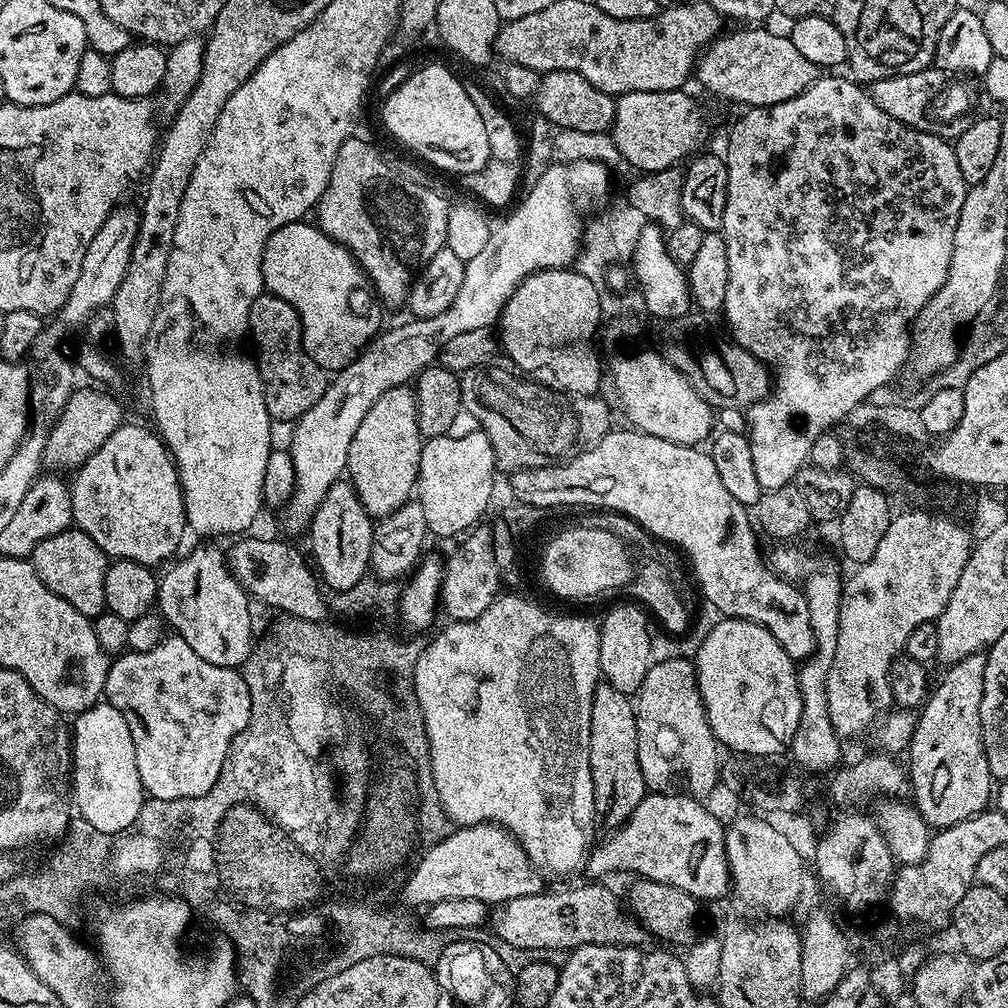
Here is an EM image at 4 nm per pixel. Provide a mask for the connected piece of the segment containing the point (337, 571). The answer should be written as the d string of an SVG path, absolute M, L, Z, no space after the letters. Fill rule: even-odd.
M344 478L336 480L334 486L330 486L324 501L318 506L316 517L310 525L312 548L316 551L314 564L323 583L329 584L329 589L352 587L365 575L369 567L373 529L373 517L368 515L368 511L356 497L356 491L352 489L351 483Z

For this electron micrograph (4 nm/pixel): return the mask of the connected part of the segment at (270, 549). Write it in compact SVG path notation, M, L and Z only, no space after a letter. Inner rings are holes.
M240 538L235 541L236 544L232 549L227 549L226 559L228 561L228 569L234 574L234 578L238 581L245 592L248 593L252 600L260 600L264 607L269 610L275 610L277 613L285 616L297 616L298 618L308 619L315 624L327 621L330 611L327 602L324 600L325 593L322 591L321 585L318 583L317 573L314 571L313 565L304 561L304 556L292 544L287 544L284 540L244 540L248 538Z

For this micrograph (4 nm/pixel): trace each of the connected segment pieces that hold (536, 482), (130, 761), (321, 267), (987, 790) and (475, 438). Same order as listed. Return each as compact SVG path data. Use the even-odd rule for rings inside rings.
M627 431L607 432L585 452L578 452L572 459L557 462L550 468L518 469L510 476L513 494L530 506L547 510L553 510L559 504L585 504L592 508L588 510L607 510L612 514L629 516L656 540L672 545L683 553L687 563L692 563L692 572L700 583L701 594L720 611L721 617L754 622L774 634L774 642L786 650L792 661L807 660L816 650L808 600L793 581L773 570L769 561L768 564L764 561L749 509L740 504L738 498L730 494L730 490L726 490L722 478L718 478L718 470L711 455L691 444L675 444L645 432Z
M98 702L93 708L79 713L75 720L70 788L74 793L75 807L76 804L80 807L79 815L102 832L118 834L123 828L124 831L131 829L146 801L146 793L138 774L138 762L134 758L134 738L130 738L130 726L126 726L126 718L122 718L122 714L114 710L112 704Z
M315 223L287 224L274 230L274 234L270 234L262 254L262 278L265 289L271 295L290 302L290 306L298 310L300 326L304 329L306 351L310 358L321 362L340 360L341 365L346 365L368 347L381 327L381 305L374 295L373 285L364 275L364 269L357 264L351 252L347 252L342 245L331 240Z
M975 652L951 665L940 680L940 685L931 689L930 695L919 709L916 729L912 742L906 749L908 764L906 772L912 778L912 799L916 811L920 813L929 829L949 828L971 816L985 811L994 796L994 777L984 749L984 735L980 721L980 703L982 702L982 682L986 670L986 655Z
M473 430L473 432L466 433L465 436L456 435L457 434L433 436L425 439L420 450L420 476L416 480L415 495L418 497L418 501L425 515L425 526L427 531L431 533L432 536L456 536L459 534L459 532L461 532L461 534L467 533L469 529L471 529L473 525L475 525L477 521L483 517L480 515L482 515L484 511L489 511L492 502L492 486L494 481L497 479L498 469L496 467L496 455L490 446L490 442L486 438L486 434L479 430Z

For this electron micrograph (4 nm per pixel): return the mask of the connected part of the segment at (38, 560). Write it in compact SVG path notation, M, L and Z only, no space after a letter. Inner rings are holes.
M73 526L64 532L54 534L54 538L46 538L32 551L31 557L34 570L58 598L66 598L78 614L89 618L102 615L107 609L105 581L110 565L110 557L103 552L85 532Z

